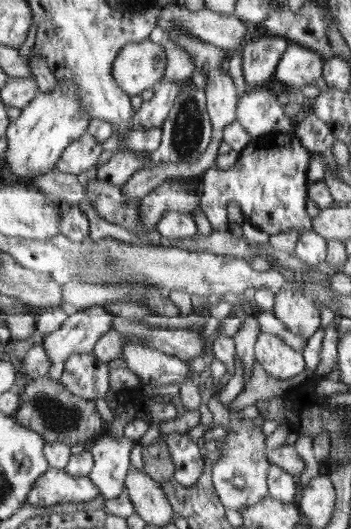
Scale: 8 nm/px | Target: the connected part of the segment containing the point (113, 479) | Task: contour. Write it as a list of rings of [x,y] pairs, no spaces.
[[[104,433],[89,447],[95,459],[95,467],[89,477],[105,499],[118,498],[127,488],[126,477],[131,469],[130,451],[138,445],[138,441],[130,438],[116,440]]]

